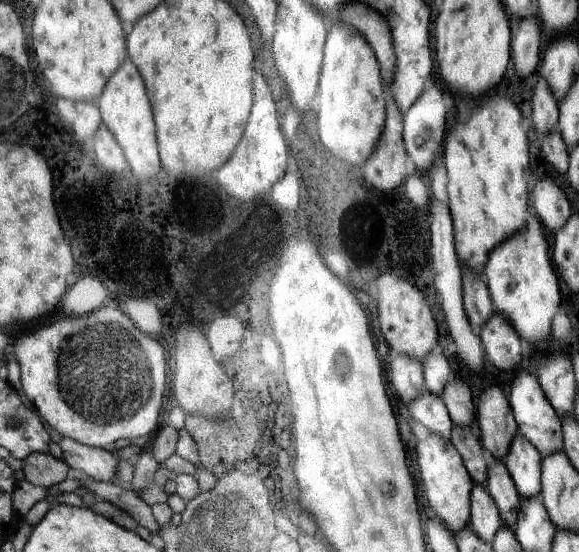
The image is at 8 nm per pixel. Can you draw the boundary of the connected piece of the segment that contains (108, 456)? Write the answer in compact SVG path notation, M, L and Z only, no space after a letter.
M63 436L59 443L62 460L73 473L81 472L97 481L115 482L117 460L112 449L91 447Z

